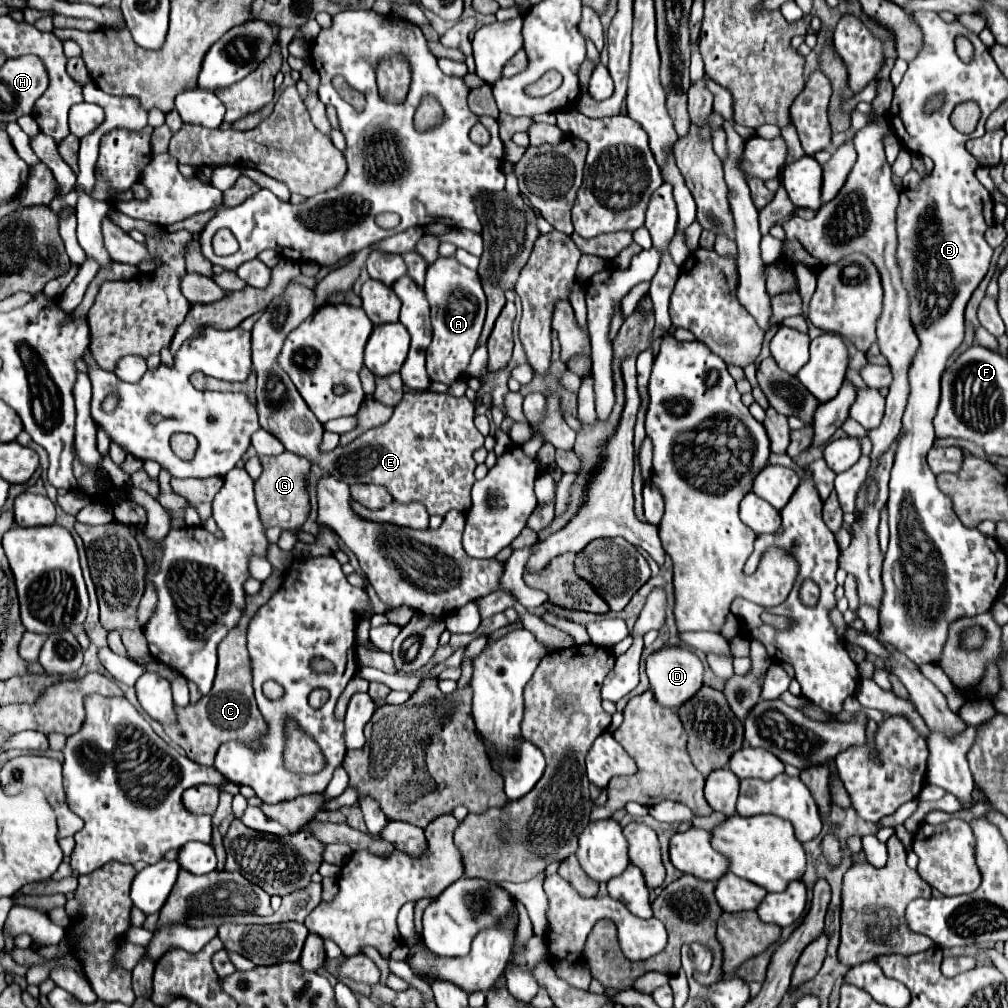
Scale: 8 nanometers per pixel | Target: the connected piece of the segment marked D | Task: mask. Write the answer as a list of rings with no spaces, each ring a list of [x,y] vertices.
[[[663,646],[649,654],[647,658],[647,676],[651,682],[651,690],[655,692],[655,698],[659,704],[677,710],[679,704],[685,704],[697,688],[703,684],[703,664],[697,658],[697,654],[683,646]]]

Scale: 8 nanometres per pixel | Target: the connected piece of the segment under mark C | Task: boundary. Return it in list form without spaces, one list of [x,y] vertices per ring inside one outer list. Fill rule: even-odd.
[[[273,568],[271,576],[263,582],[261,592],[245,598],[247,606],[243,610],[243,616],[239,618],[237,626],[231,628],[229,634],[225,636],[225,640],[219,644],[219,666],[217,666],[217,676],[215,676],[211,692],[207,696],[203,696],[199,702],[189,704],[185,708],[175,706],[175,712],[177,712],[175,724],[163,726],[165,734],[187,752],[187,758],[191,758],[197,764],[213,766],[213,758],[217,754],[217,748],[225,742],[239,740],[239,742],[255,748],[259,738],[263,734],[267,734],[267,722],[261,716],[261,712],[257,710],[257,704],[253,698],[251,660],[249,660],[247,646],[245,646],[247,644],[245,630],[247,630],[251,616],[271,598],[273,590],[279,588],[279,584],[281,584],[281,572],[277,568]]]

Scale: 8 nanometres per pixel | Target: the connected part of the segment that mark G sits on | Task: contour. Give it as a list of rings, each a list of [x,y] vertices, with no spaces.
[[[283,452],[279,456],[259,456],[259,458],[263,464],[263,474],[255,482],[255,500],[263,526],[265,528],[279,526],[283,530],[301,528],[311,510],[309,490],[307,490],[311,462],[295,456],[293,452]]]

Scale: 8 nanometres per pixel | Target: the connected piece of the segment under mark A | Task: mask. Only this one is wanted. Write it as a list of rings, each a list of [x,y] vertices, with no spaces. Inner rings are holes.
[[[439,256],[433,264],[429,264],[423,290],[431,304],[431,324],[433,324],[433,342],[427,350],[427,374],[429,380],[443,382],[449,386],[455,380],[463,378],[469,358],[477,348],[477,340],[483,328],[485,308],[487,308],[485,292],[481,288],[479,274],[459,264],[455,256],[449,258]],[[453,296],[457,296],[457,300]]]

